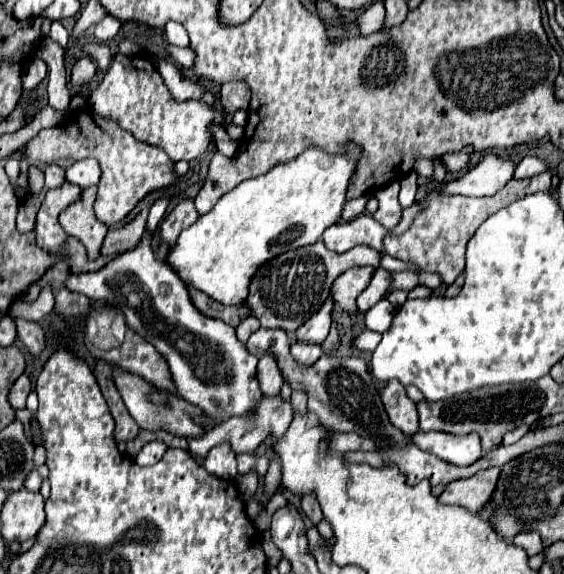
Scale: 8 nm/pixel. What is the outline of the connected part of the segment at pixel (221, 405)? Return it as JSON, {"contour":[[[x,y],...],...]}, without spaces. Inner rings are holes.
{"contour":[[[146,231],[136,249],[120,253],[98,271],[70,275],[66,287],[94,301],[112,303],[112,307],[122,311],[128,327],[144,335],[164,355],[182,399],[188,399],[206,415],[220,421],[232,415],[250,415],[262,399],[256,379],[258,357],[252,357],[236,339],[234,327],[202,315],[192,305],[180,277],[166,261],[154,257],[150,241],[152,235]]]}

